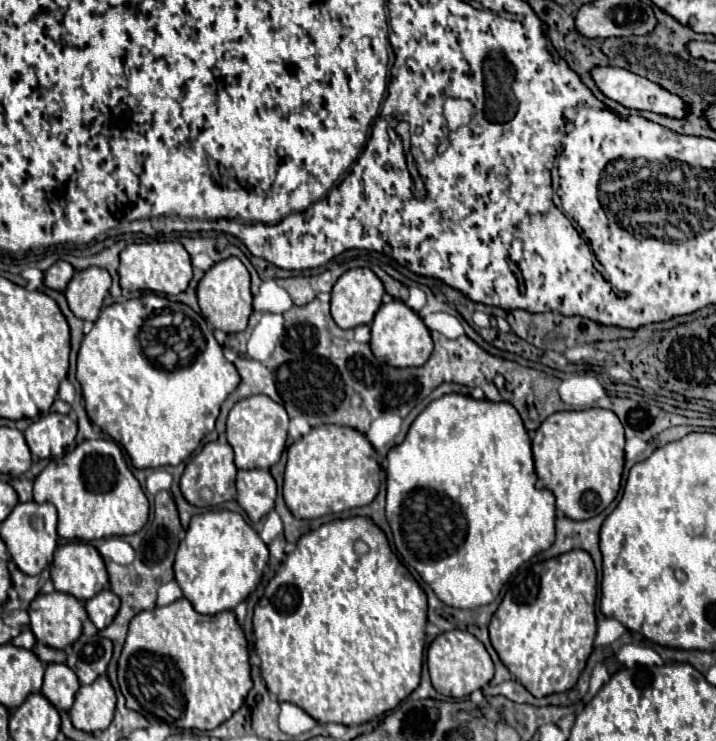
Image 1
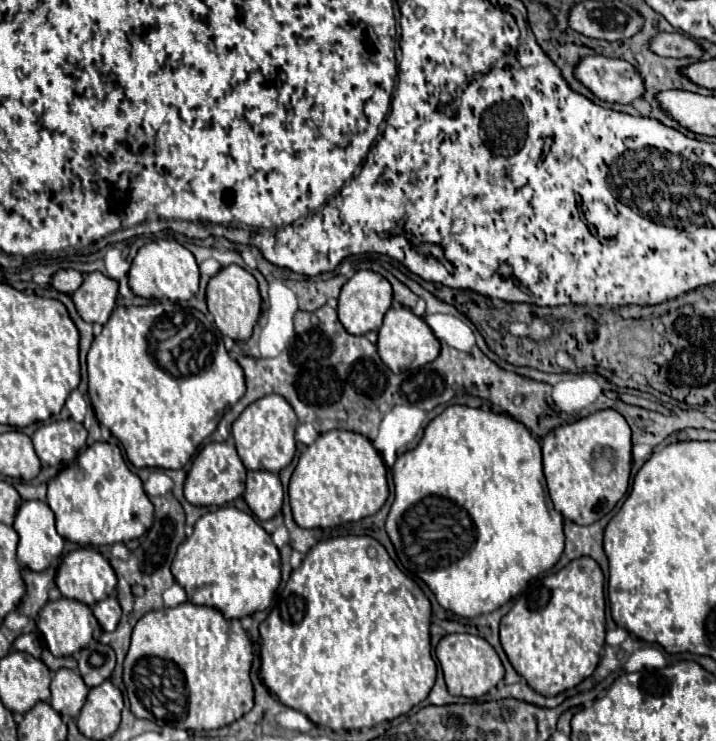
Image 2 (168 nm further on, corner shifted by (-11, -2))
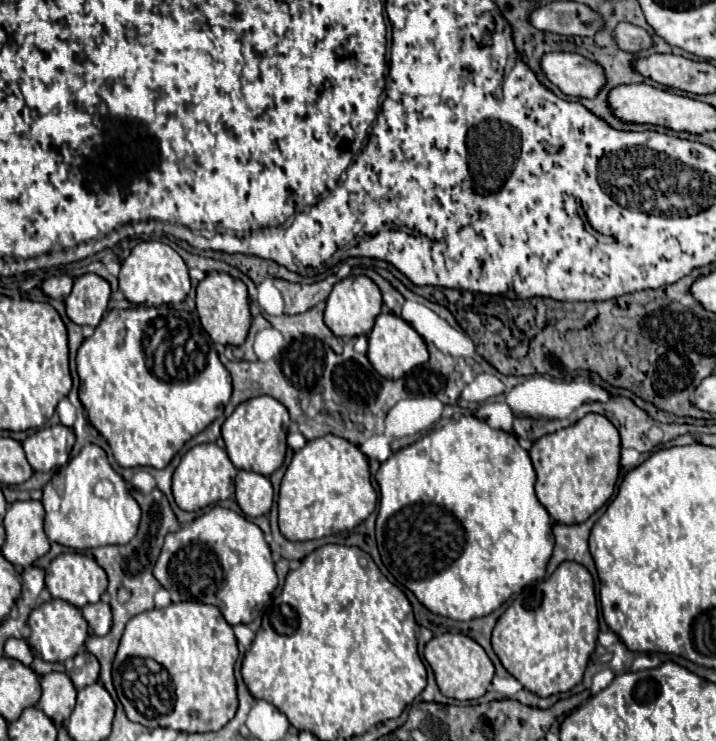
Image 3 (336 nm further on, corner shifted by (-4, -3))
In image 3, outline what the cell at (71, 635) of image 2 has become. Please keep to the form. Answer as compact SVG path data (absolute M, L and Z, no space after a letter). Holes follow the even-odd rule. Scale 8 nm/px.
M50 600L34 608L28 618L28 626L30 626L28 644L36 654L42 656L44 662L64 662L68 658L74 658L88 636L88 624L82 618L80 610L64 600Z

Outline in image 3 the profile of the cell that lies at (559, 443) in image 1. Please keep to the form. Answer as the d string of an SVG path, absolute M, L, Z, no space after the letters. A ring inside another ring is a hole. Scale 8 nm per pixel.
M586 414L576 424L536 440L530 458L538 474L538 500L552 520L560 524L580 524L614 494L620 472L620 436L606 416Z

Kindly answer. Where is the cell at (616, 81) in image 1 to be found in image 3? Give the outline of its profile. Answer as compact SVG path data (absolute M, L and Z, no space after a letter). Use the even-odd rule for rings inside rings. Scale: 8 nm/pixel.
M548 52L542 56L540 66L546 78L558 86L566 96L592 98L604 84L600 68L590 60L584 60L580 54L566 52Z

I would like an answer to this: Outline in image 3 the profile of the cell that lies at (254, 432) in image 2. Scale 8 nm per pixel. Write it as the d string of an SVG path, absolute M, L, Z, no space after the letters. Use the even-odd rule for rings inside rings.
M256 396L236 406L236 410L222 424L222 438L226 442L226 452L238 470L260 472L270 476L278 470L286 456L286 432L290 426L288 410L272 396Z

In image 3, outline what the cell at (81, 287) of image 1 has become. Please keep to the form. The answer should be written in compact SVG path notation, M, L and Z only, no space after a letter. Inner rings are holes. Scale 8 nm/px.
M84 274L74 280L74 288L66 298L66 314L74 324L98 326L108 308L110 284L98 274Z

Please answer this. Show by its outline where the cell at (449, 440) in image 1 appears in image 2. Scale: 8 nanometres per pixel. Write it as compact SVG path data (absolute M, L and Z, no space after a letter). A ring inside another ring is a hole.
M449 405L441 415L429 421L425 427L425 435L419 441L419 445L401 457L397 457L393 465L393 483L395 483L395 501L391 505L389 517L387 517L387 533L391 543L395 545L395 551L405 567L405 571L421 577L427 587L435 593L439 605L447 611L453 611L461 617L477 617L483 613L491 613L505 605L509 599L513 599L533 577L539 573L549 571L563 553L563 517L555 511L543 477L543 465L541 465L541 445L531 435L531 431L517 421L515 417L507 413L495 413L491 409L483 407L467 407L467 405Z

